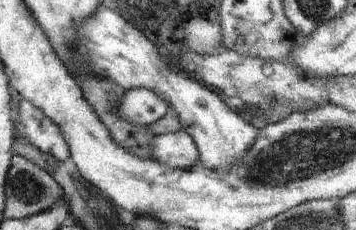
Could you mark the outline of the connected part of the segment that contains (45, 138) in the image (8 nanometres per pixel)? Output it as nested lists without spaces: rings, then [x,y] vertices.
[[[22,99],[18,102],[17,120],[19,134],[44,153],[55,156],[59,162],[67,162],[70,157],[69,149],[59,126],[47,118],[39,108]]]

